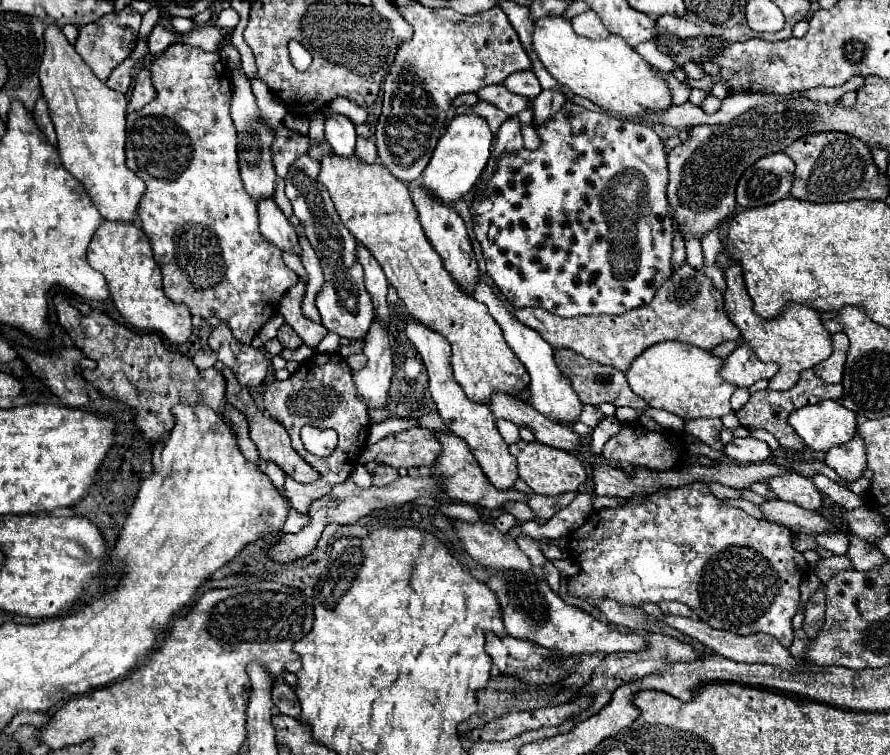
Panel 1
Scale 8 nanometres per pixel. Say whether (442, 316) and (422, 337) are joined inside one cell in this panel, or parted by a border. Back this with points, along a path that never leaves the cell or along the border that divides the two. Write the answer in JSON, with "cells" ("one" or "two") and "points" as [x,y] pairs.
{"cells":"two","points":[[407,317],[411,317],[415,322],[438,332],[449,342],[452,348],[450,361],[455,380],[463,388],[467,398],[471,401]]}

